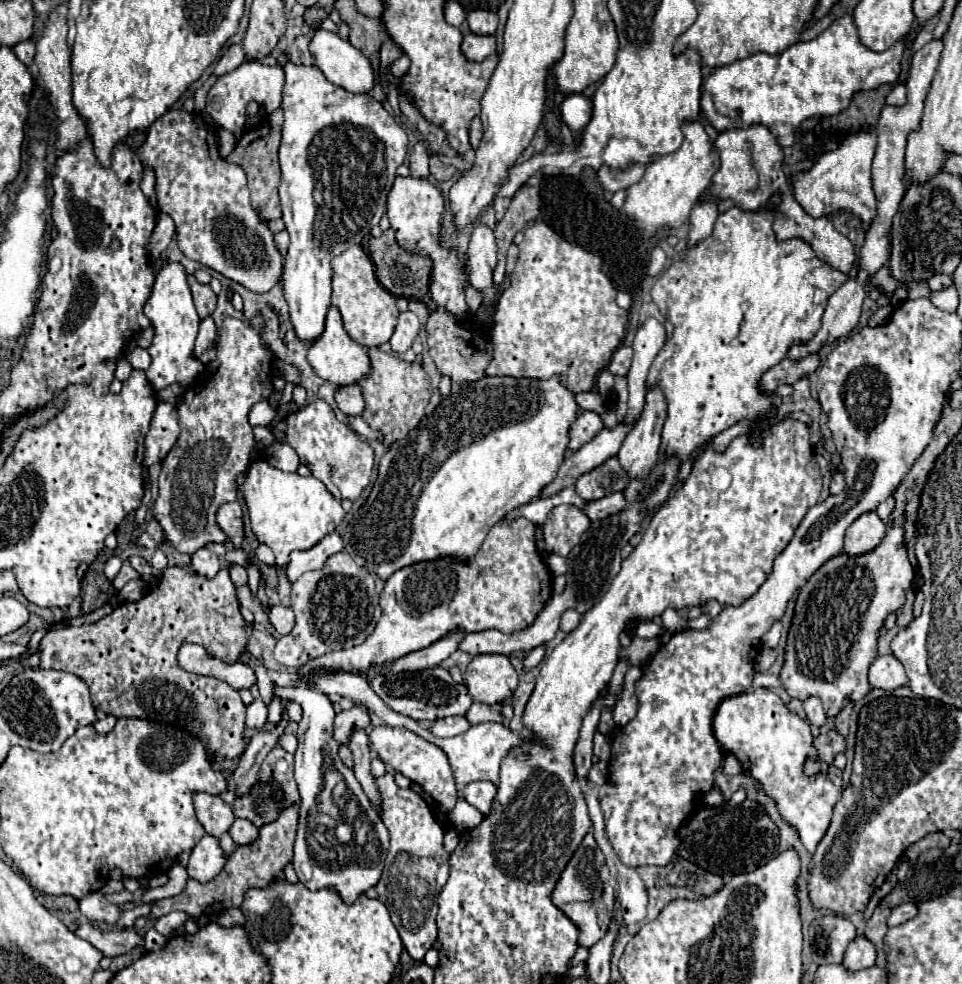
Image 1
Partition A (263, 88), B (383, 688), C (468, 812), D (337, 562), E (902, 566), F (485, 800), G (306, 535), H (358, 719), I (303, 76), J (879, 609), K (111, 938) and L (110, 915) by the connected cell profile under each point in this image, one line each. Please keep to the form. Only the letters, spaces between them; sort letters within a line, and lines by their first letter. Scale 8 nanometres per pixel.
A
B
C
D
E J
F
G
H
I
K
L

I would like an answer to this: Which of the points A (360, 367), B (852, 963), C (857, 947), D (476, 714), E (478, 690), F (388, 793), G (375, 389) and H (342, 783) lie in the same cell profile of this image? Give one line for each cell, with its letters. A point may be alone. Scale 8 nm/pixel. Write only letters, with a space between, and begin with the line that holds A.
A
B C
D
E
F
G
H

